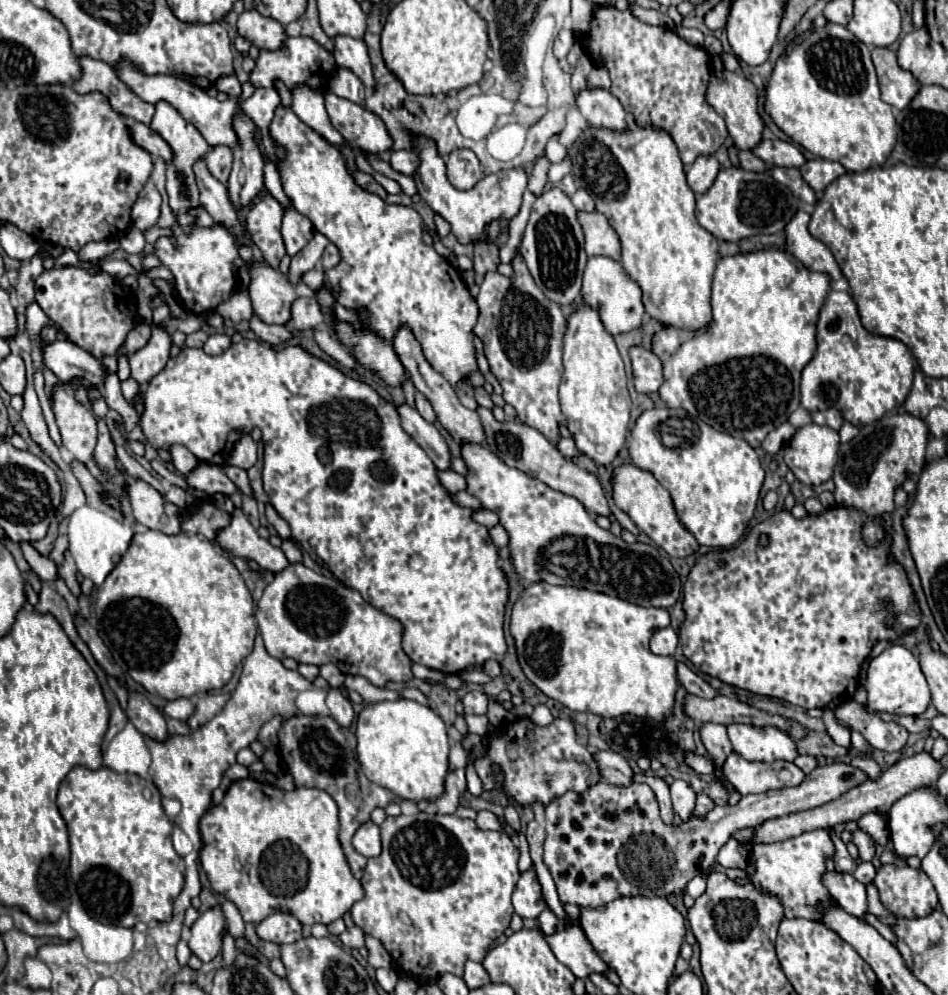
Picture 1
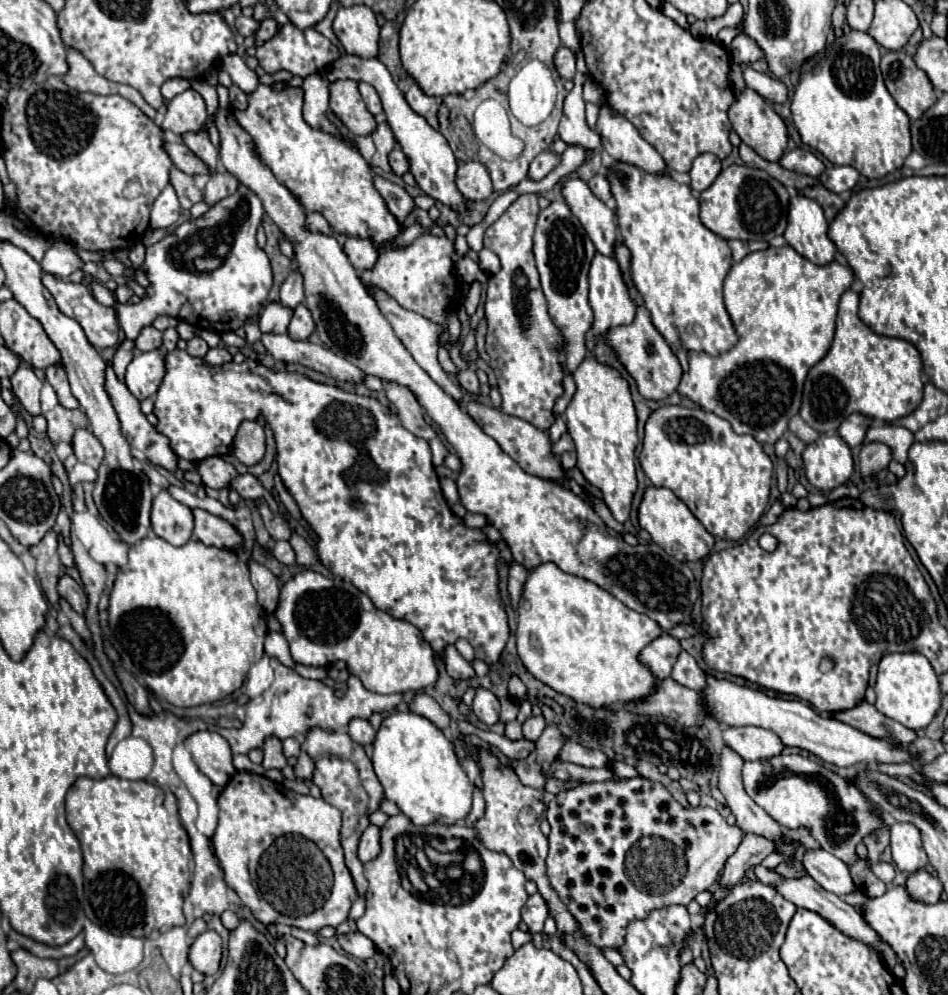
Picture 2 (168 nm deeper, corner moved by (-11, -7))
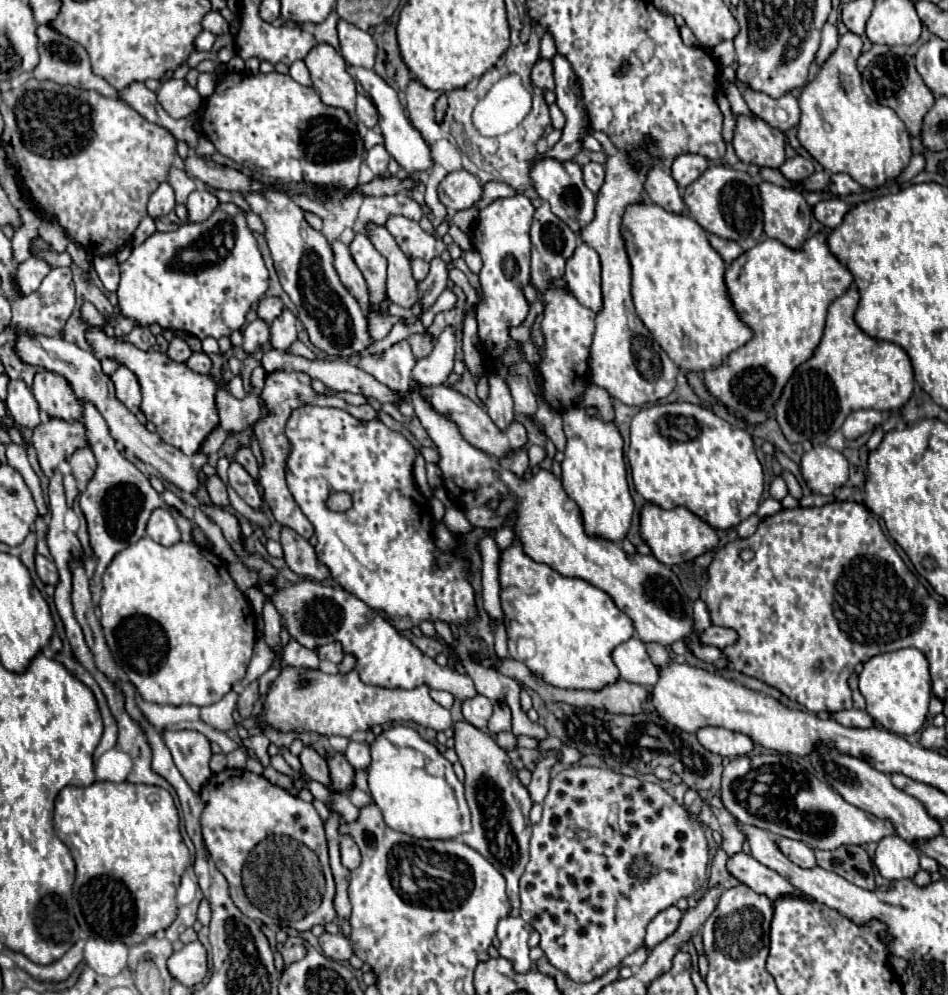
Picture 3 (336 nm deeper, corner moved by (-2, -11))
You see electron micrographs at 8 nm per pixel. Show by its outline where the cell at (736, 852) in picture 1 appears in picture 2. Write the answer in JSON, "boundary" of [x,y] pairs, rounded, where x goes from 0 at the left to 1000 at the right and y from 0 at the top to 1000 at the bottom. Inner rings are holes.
{"boundary":[[[801,868],[801,870],[796,870],[796,880],[799,880],[799,884],[801,884],[803,888],[815,890],[824,901],[828,901],[828,903],[830,903],[832,907],[836,907],[841,913],[853,913],[853,915],[866,919],[870,925],[874,925],[881,933],[885,933],[885,935],[891,937],[893,941],[898,941],[898,943],[902,943],[902,945],[908,945],[908,947],[917,949],[919,953],[923,953],[923,955],[927,957],[929,965],[931,965],[938,973],[944,971],[946,959],[938,953],[938,949],[929,949],[929,943],[925,941],[925,937],[921,937],[921,935],[912,929],[910,921],[908,921],[900,911],[896,911],[889,903],[885,903],[883,898],[870,896],[853,878],[847,878],[847,880],[841,880],[841,882],[826,882],[826,880],[820,878],[818,874],[809,874],[809,872],[805,872],[805,870]]]}

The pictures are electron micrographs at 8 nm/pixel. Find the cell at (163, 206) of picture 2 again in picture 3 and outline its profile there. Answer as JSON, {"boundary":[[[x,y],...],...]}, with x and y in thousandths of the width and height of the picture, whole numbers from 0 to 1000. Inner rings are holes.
{"boundary":[[[177,183],[169,185],[167,191],[158,197],[158,203],[156,203],[156,217],[160,221],[165,219],[171,219],[175,215],[179,215],[184,211],[186,203],[184,203],[184,191],[179,189]]]}

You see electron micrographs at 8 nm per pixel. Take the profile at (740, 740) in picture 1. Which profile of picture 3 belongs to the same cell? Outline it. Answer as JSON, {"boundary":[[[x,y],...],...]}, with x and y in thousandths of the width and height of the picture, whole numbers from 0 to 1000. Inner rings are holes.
{"boundary":[[[745,730],[741,734],[736,734],[736,744],[743,752],[747,752],[749,756],[755,756],[759,760],[787,760],[789,756],[793,756],[795,746],[781,738],[781,736],[770,736],[766,732],[755,732],[755,730]]]}

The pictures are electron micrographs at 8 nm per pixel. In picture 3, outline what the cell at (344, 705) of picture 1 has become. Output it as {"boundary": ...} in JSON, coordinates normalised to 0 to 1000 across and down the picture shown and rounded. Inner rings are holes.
{"boundary":[[[369,744],[367,752],[365,752],[365,762],[367,766],[371,768],[373,774],[386,774],[390,770],[390,754],[388,754],[388,748],[386,746],[376,746],[376,744]]]}

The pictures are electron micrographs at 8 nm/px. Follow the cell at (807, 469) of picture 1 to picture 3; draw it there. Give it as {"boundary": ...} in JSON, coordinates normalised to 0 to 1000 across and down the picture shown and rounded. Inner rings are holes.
{"boundary":[[[867,446],[846,456],[844,472],[857,494],[878,496],[895,482],[895,462],[888,454]]]}

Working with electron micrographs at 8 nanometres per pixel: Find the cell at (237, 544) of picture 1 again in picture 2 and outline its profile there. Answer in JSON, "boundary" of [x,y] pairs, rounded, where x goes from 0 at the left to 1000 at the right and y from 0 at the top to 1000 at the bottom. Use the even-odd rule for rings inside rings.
{"boundary":[[[212,511],[201,513],[204,521],[206,521],[206,531],[204,537],[218,549],[227,549],[227,551],[248,551],[248,549],[256,549],[256,539],[252,535],[248,535],[248,531],[231,521],[225,519]]]}

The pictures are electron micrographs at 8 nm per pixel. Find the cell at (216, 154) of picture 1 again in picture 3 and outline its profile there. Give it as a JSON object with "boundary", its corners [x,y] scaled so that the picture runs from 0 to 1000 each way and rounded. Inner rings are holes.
{"boundary":[[[211,187],[207,193],[200,195],[198,199],[198,223],[213,223],[217,221],[228,209],[230,209],[230,199],[226,193],[222,193],[219,189]]]}

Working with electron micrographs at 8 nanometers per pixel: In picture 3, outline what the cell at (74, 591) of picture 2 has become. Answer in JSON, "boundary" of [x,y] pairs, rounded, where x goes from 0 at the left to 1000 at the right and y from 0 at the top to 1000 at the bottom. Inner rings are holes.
{"boundary":[[[38,557],[38,575],[40,575],[40,579],[42,579],[42,583],[44,583],[46,587],[55,587],[55,589],[61,587],[59,569],[57,569],[51,561],[46,561],[46,559],[42,559],[42,557]]]}

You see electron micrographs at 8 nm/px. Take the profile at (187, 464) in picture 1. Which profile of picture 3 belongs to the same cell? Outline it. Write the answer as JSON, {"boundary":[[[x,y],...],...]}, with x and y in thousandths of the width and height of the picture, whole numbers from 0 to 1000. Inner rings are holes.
{"boundary":[[[217,478],[215,486],[217,486],[217,492],[219,492],[219,496],[228,509],[241,509],[243,507],[241,498],[238,498],[238,488],[234,486],[234,482],[230,478]]]}

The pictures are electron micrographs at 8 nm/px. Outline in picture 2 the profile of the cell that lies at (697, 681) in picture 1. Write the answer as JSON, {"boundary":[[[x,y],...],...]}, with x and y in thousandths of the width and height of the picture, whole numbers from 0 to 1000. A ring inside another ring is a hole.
{"boundary":[[[723,653],[716,655],[710,675],[708,675],[708,681],[714,683],[716,687],[723,687],[725,691],[731,691],[731,693],[742,693],[742,689],[744,689],[742,673],[735,669],[733,661]]]}

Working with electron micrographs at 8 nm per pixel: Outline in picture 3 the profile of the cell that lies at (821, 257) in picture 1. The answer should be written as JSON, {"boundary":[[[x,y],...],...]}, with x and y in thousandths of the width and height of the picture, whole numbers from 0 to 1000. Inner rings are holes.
{"boundary":[[[812,183],[802,185],[806,233],[810,239],[819,239],[831,249],[844,251],[854,237],[854,207],[848,195],[833,189],[816,187]]]}

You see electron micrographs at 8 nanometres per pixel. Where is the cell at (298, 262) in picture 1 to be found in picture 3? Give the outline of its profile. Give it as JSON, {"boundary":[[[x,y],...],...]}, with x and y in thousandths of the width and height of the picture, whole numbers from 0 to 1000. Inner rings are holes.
{"boundary":[[[281,297],[272,304],[272,320],[276,320],[278,324],[287,326],[300,312],[300,304],[293,297]]]}

